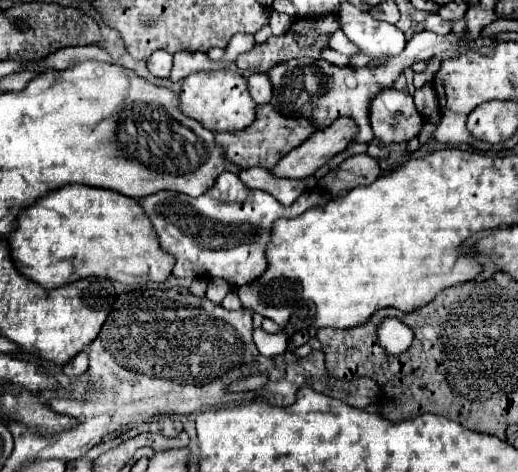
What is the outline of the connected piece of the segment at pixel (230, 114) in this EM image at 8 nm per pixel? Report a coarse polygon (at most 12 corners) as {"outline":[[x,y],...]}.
{"outline":[[199,71],[183,79],[179,109],[215,133],[253,123],[245,77]]}

